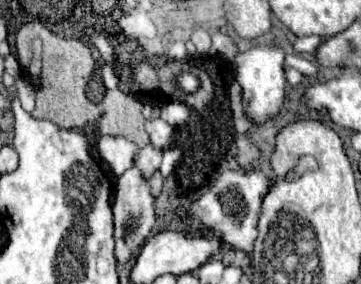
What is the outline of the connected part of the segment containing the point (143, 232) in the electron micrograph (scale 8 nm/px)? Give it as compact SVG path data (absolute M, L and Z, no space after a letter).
M132 165L116 179L112 213L114 213L116 259L118 263L126 263L132 257L132 253L144 245L144 241L150 237L150 231L154 227L154 197L150 193L150 183L136 165Z

